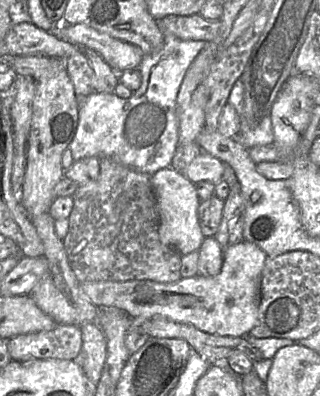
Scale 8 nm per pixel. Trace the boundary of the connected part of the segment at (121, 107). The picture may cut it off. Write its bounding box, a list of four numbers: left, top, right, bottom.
[69,35,206,174]

